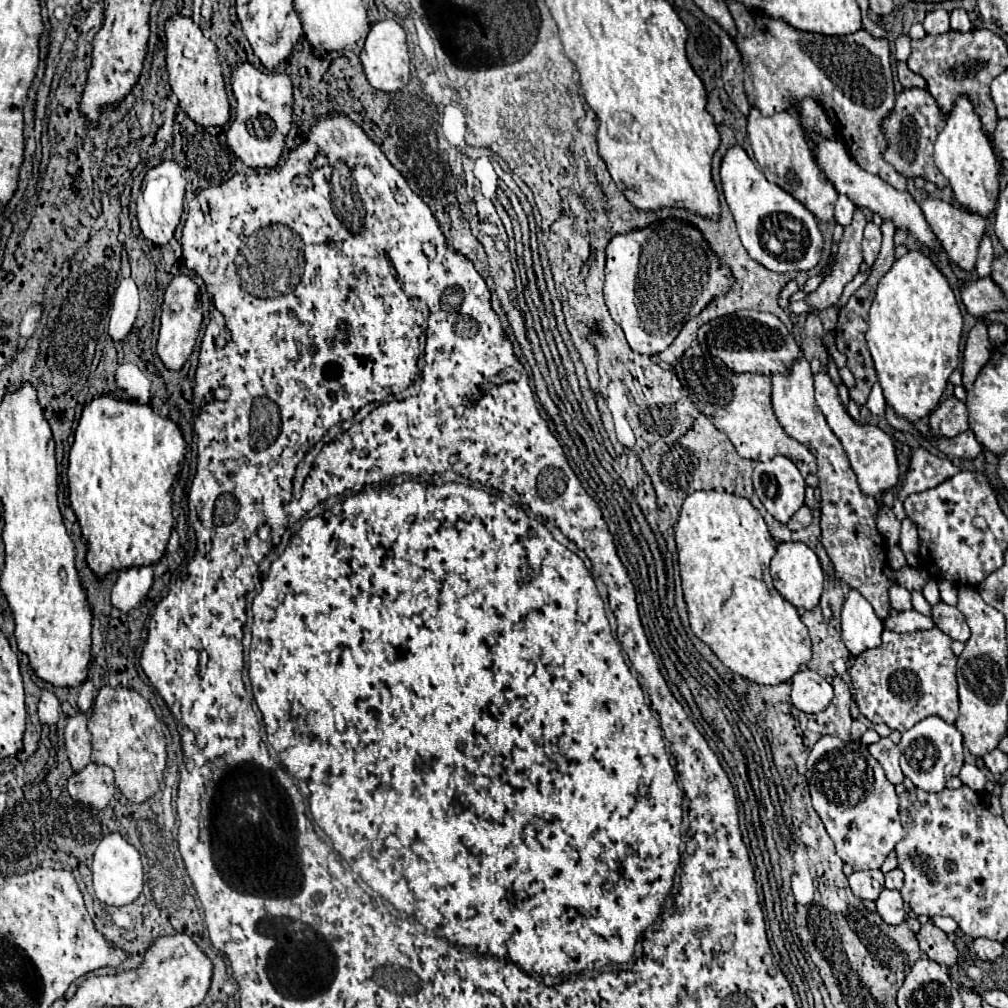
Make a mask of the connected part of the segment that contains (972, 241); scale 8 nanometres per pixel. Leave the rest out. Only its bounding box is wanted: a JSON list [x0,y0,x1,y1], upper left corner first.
[921,199,987,271]

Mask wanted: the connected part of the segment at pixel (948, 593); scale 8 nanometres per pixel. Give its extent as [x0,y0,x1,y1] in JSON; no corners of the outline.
[939,581,957,605]

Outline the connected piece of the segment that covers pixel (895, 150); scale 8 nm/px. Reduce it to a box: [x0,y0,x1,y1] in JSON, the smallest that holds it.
[881,87,949,189]

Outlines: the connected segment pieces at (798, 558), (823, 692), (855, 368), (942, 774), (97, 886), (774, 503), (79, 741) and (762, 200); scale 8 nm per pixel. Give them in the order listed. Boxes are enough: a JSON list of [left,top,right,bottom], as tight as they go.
[[771,543,823,611],[791,669,833,713],[835,219,895,407],[899,717,963,791],[91,833,143,905],[753,455,805,523],[65,711,91,773],[719,145,823,273]]

